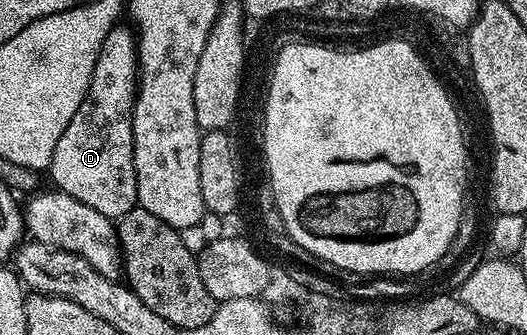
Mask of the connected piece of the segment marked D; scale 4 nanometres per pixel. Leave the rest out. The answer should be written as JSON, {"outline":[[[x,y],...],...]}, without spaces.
{"outline":[[[120,23],[106,35],[102,51],[98,51],[98,63],[94,63],[94,75],[90,79],[86,99],[82,99],[82,107],[74,111],[74,119],[70,119],[66,131],[62,131],[62,139],[58,139],[58,147],[54,147],[50,166],[52,181],[56,184],[53,186],[59,192],[70,195],[78,199],[78,203],[86,203],[86,207],[94,207],[94,211],[113,219],[125,217],[138,205],[132,134],[132,108],[136,102],[137,84],[136,38],[127,24]]]}

